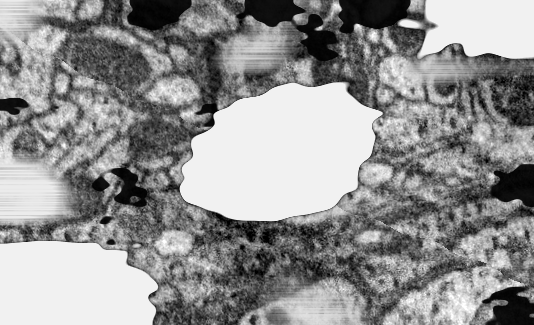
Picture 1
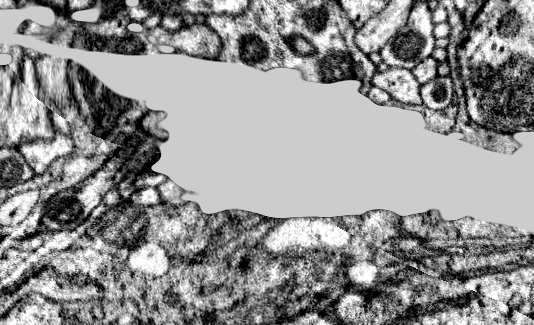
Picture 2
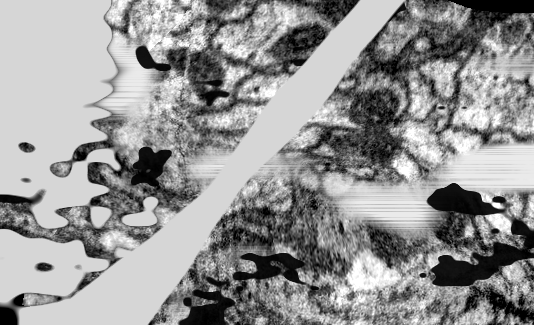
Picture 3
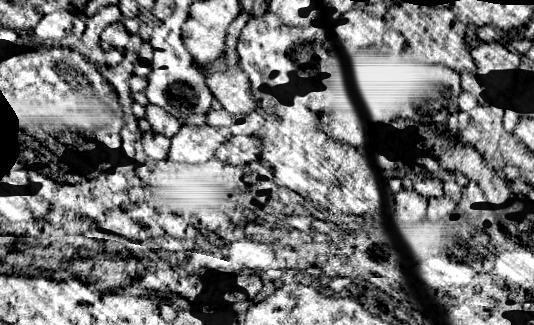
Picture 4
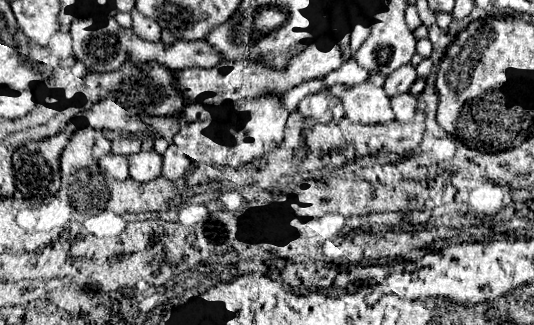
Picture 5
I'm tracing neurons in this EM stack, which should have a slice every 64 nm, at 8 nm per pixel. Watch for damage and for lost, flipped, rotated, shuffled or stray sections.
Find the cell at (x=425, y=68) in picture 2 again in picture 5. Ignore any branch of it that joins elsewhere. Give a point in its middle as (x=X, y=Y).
(x=399, y=83)

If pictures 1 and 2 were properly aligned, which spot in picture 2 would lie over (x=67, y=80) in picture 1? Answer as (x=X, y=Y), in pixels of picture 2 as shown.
(x=24, y=57)

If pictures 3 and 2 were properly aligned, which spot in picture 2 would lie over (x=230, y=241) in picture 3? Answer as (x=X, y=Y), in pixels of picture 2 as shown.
(x=298, y=240)

